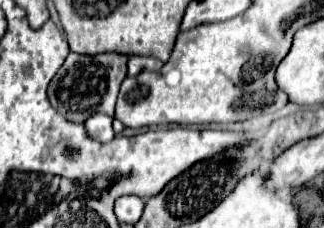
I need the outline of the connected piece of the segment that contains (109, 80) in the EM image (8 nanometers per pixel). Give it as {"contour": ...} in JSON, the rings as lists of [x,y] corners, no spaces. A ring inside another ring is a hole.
{"contour":[[[71,52],[63,66],[57,70],[53,80],[49,82],[47,96],[51,106],[65,116],[69,122],[85,122],[91,114],[107,114],[113,116],[115,100],[119,86],[127,74],[127,56],[123,54],[97,54],[97,56],[83,56]]]}

